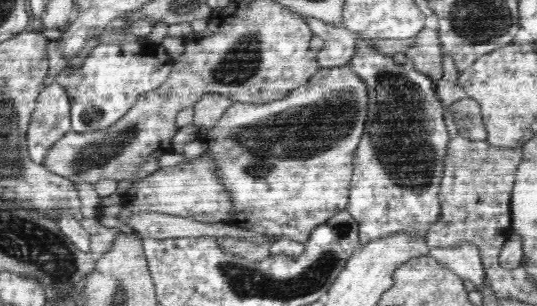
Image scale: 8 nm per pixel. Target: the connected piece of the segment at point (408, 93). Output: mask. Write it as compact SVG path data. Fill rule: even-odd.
M359 53L347 64L363 78L370 97L366 126L354 155L347 212L359 222L359 247L373 238L391 233L407 232L425 236L431 224L440 216L439 190L444 175L444 157L450 136L444 122L443 103L436 92L436 83L407 63L397 65L391 55Z

